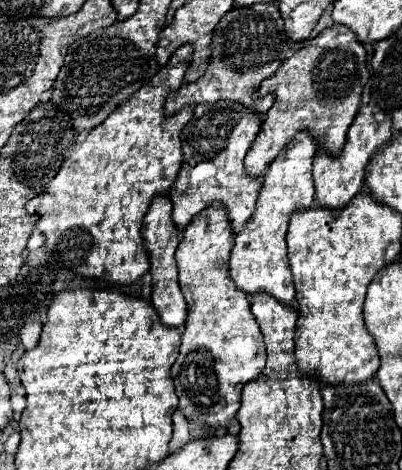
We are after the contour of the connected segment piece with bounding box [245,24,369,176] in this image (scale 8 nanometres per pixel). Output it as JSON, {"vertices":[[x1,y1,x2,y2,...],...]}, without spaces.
{"vertices":[[341,24,325,28,313,42,287,58,283,66,259,88,263,96,267,92,275,92,275,104,269,108,257,138,247,152,245,170,253,176,261,176,287,142,301,130,315,134,319,146,325,146,331,156,337,156,359,110,363,86,369,80,365,62,367,54,363,44,357,42,357,36,347,26]]}

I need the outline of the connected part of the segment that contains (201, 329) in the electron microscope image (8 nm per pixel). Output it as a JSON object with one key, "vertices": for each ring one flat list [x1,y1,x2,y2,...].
{"vertices":[[223,204,201,210,183,230,177,248,179,286,187,300,187,320,179,358,171,378,179,396,179,410,187,420,207,426,227,426,241,406,241,390,265,368,263,334,251,314,247,294,229,276,233,230]]}

